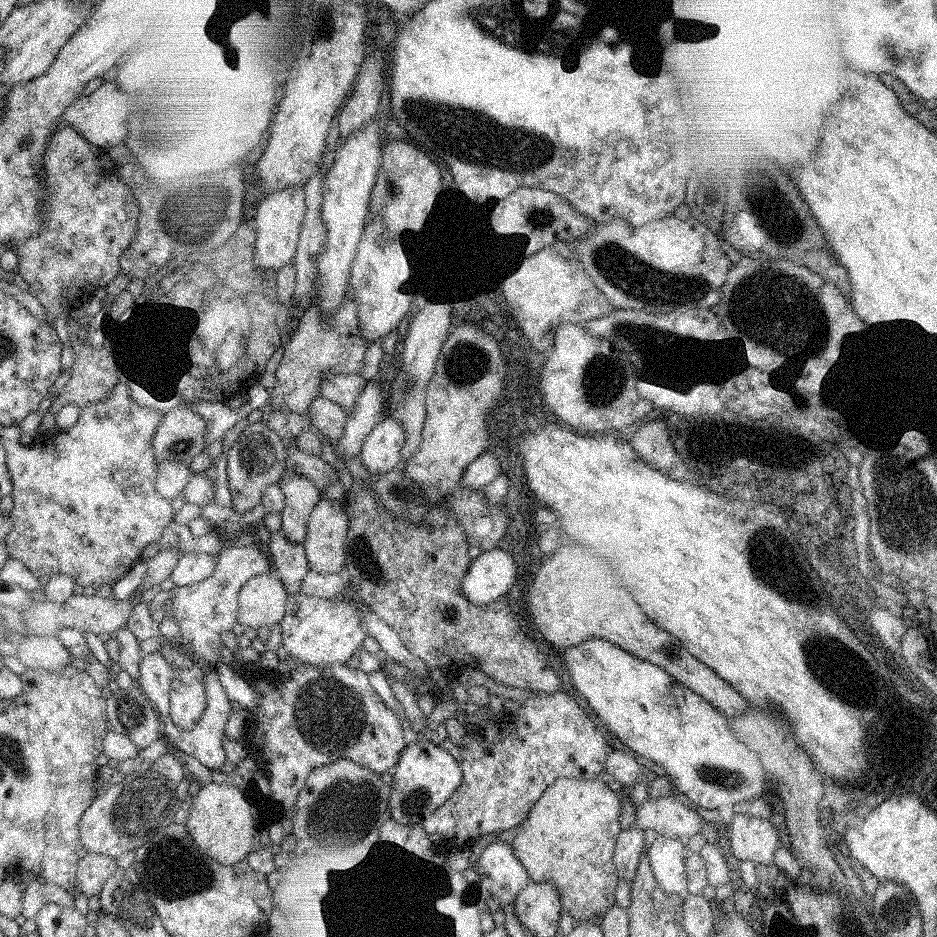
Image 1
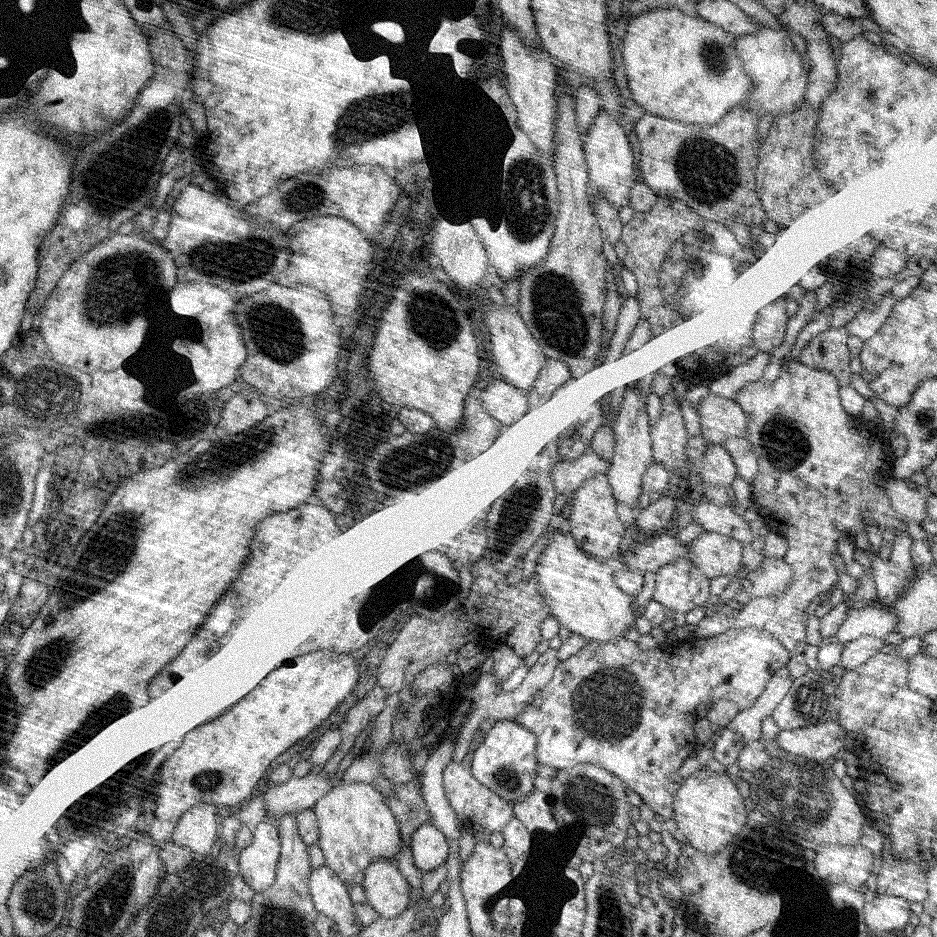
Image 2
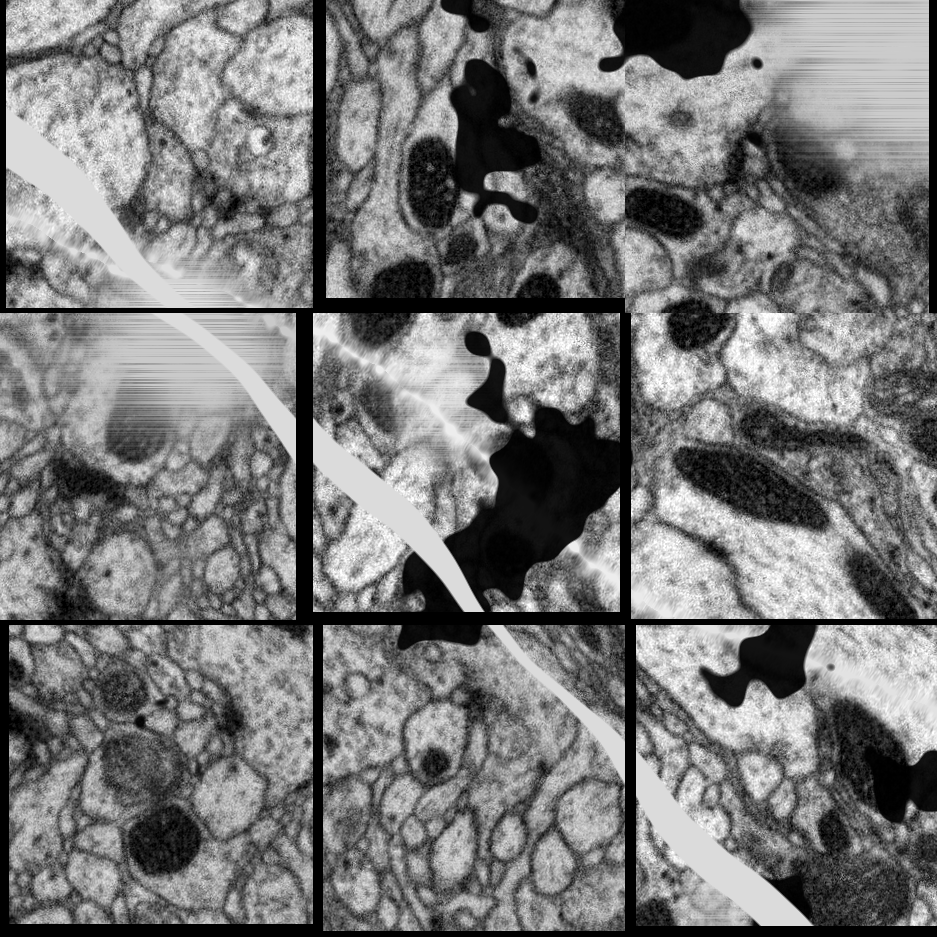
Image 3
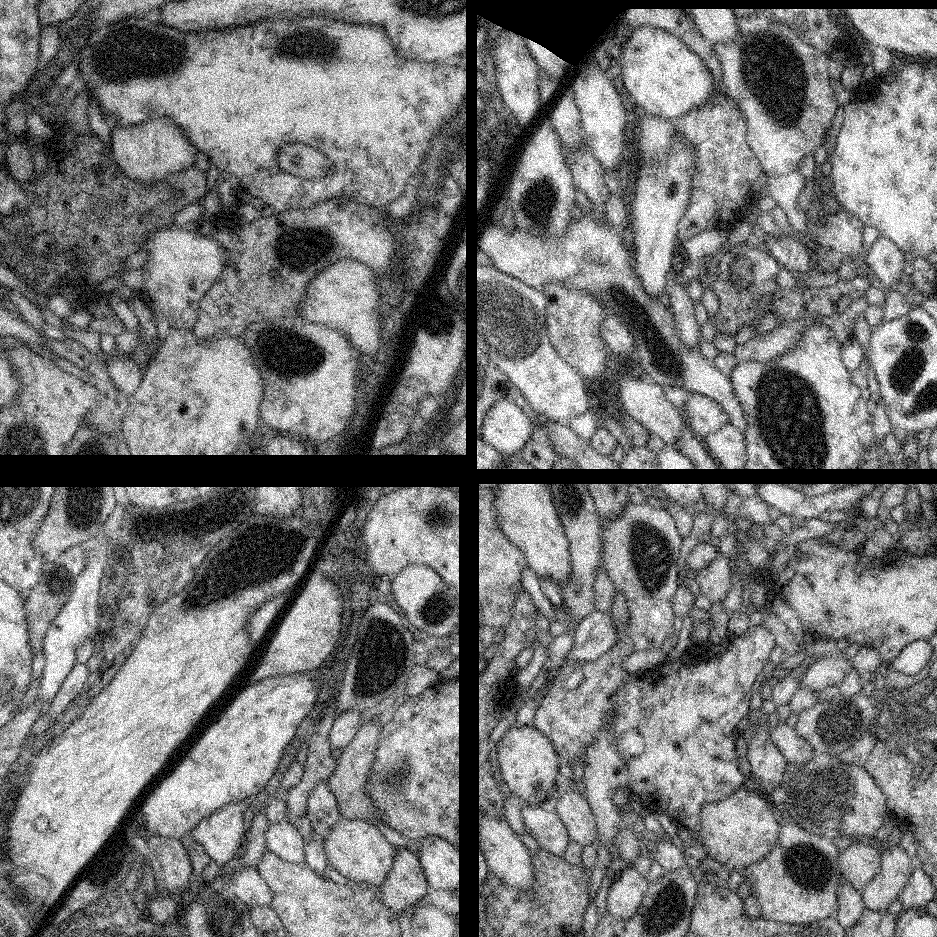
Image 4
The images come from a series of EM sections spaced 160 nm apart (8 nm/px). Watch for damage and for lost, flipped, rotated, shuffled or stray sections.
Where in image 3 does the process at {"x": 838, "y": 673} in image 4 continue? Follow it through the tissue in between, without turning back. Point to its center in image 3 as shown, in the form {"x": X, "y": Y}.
{"x": 106, "y": 639}

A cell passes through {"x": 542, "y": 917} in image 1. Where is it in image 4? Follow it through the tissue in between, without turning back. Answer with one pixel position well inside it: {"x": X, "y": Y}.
{"x": 407, "y": 887}

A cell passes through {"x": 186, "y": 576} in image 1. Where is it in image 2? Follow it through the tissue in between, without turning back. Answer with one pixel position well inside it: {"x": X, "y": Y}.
{"x": 715, "y": 557}

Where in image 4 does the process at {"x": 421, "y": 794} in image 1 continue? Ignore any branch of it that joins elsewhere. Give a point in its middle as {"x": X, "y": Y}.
{"x": 527, "y": 763}

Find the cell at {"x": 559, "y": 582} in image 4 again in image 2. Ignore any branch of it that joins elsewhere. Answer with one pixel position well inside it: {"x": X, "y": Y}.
{"x": 581, "y": 591}

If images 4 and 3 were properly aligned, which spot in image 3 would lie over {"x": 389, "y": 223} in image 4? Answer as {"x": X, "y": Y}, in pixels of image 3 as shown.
{"x": 618, "y": 178}

